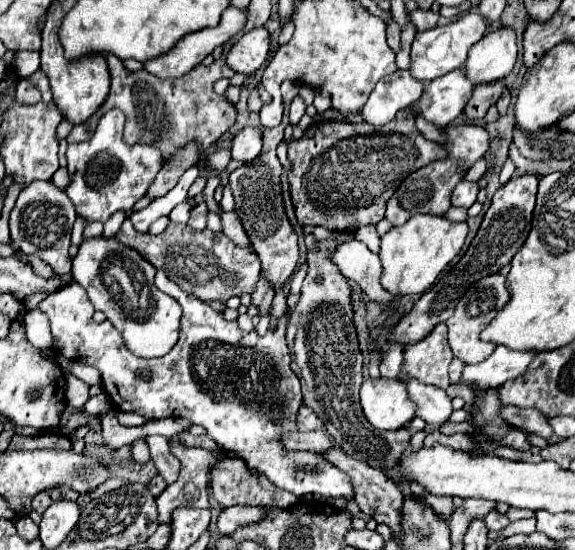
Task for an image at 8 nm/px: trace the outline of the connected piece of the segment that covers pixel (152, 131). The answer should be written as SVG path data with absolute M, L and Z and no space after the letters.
M106 54L106 62L110 66L112 86L104 106L84 124L74 126L68 134L68 142L84 142L94 136L98 120L112 108L118 108L126 114L124 142L126 144L152 144L162 152L162 160L174 154L174 146L186 146L186 142L198 142L198 152L204 154L236 120L236 108L226 102L224 96L214 92L214 82L220 78L232 78L234 70L226 64L226 58L220 56L210 66L198 64L186 76L176 80L162 80L148 72L128 72L122 66L122 60Z

